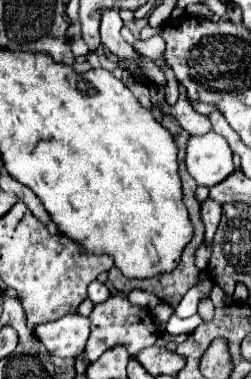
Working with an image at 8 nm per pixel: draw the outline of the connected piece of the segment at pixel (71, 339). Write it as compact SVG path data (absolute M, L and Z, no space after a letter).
M74 312L56 322L40 324L34 332L50 354L60 358L78 358L90 336L90 320Z

